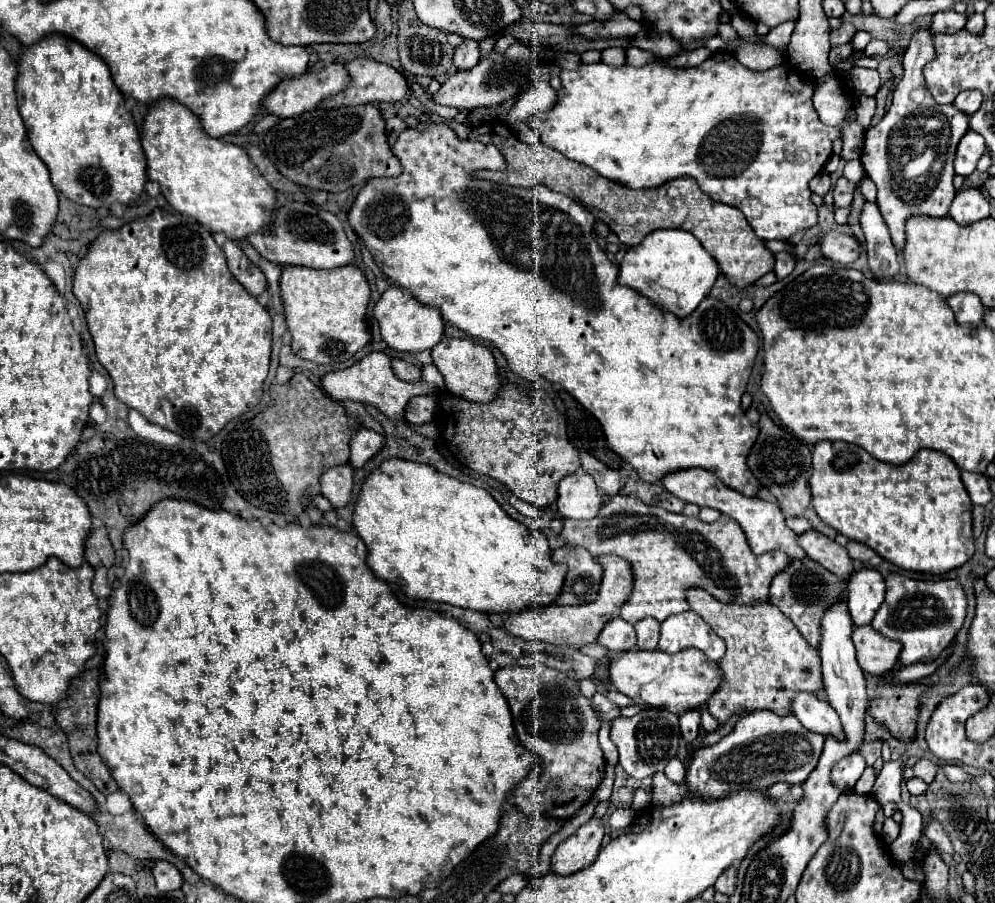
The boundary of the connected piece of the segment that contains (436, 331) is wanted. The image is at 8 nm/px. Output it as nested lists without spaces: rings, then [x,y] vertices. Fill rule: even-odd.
[[[387,288],[379,302],[373,308],[373,316],[379,322],[379,330],[383,340],[387,342],[387,346],[391,350],[397,352],[421,352],[421,350],[429,350],[435,344],[439,344],[439,340],[443,338],[443,320],[439,316],[439,312],[435,308],[427,308],[423,304],[419,304],[409,292],[401,290],[401,288]]]

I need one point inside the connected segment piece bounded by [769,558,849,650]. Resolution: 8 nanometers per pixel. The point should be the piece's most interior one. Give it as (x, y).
(803, 591)

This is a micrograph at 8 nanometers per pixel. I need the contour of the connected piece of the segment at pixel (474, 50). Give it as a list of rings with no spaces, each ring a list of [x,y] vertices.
[[[465,38],[465,42],[461,46],[455,48],[455,56],[453,56],[453,64],[459,70],[467,70],[471,66],[475,66],[479,62],[479,42],[473,38]]]

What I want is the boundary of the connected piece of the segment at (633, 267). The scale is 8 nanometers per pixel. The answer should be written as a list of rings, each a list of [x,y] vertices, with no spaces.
[[[655,230],[651,232],[641,244],[627,250],[623,262],[619,264],[619,284],[637,290],[639,294],[647,296],[663,310],[673,312],[675,316],[689,316],[703,298],[709,296],[715,280],[719,276],[719,264],[707,254],[707,250],[685,230]]]

